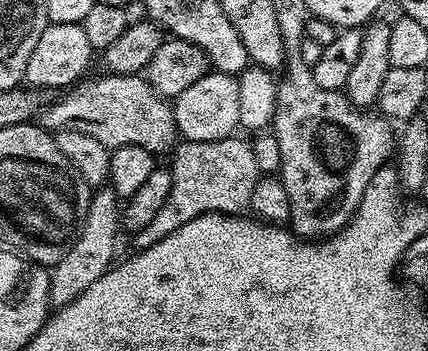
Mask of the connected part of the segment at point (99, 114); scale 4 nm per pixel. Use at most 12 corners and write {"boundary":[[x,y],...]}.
{"boundary":[[104,73],[39,112],[109,149],[161,153],[178,132],[143,74]]}

